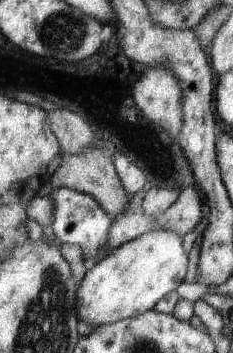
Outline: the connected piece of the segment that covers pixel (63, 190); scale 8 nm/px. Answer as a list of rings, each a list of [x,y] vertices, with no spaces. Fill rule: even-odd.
[[[60,187],[50,191],[53,200],[53,223],[51,224],[55,237],[60,244],[77,244],[83,252],[87,265],[94,265],[106,256],[107,236],[110,235],[110,224],[106,210],[98,206],[99,201],[88,193],[81,193],[68,187]]]

